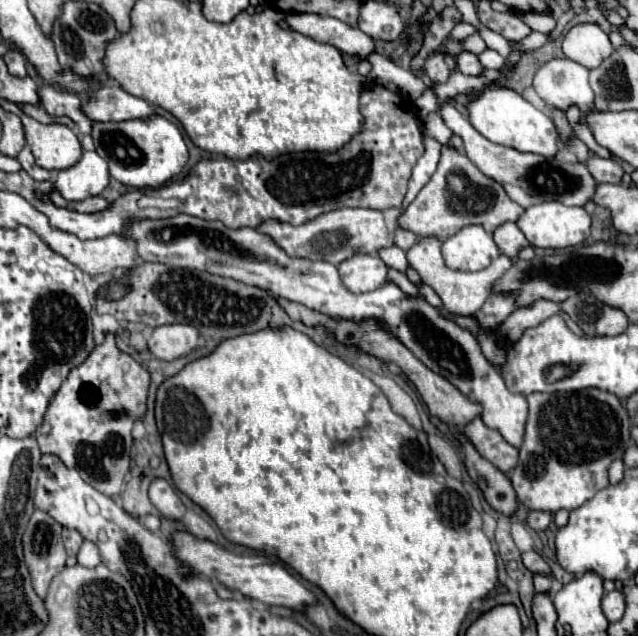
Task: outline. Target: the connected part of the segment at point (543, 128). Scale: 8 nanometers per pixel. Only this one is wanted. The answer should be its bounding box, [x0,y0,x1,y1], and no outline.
[468,83,560,157]

